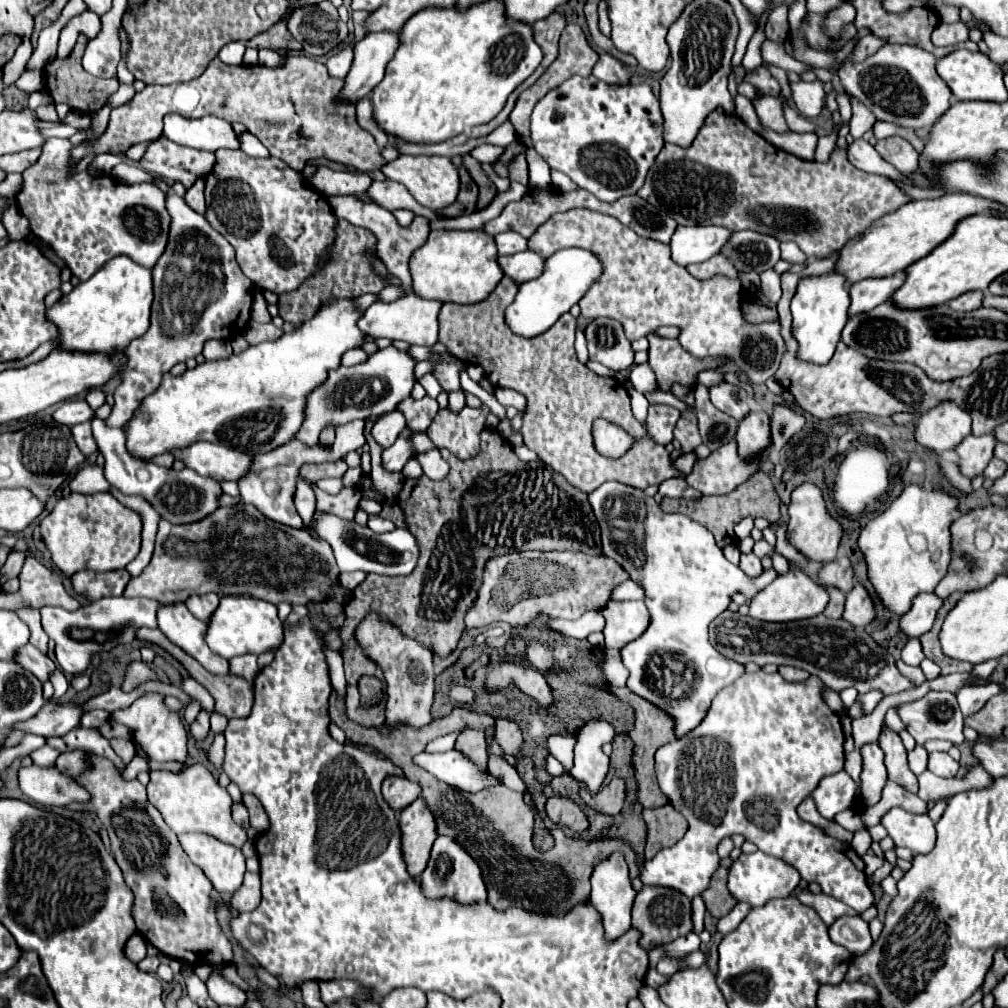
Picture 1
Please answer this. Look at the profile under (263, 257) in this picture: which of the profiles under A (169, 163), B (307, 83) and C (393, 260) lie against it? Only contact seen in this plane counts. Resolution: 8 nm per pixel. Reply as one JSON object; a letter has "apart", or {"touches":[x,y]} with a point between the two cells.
{"A":{"touches":[213,167]},"B":{"touches":[285,163]},"C":{"touches":[331,208]}}

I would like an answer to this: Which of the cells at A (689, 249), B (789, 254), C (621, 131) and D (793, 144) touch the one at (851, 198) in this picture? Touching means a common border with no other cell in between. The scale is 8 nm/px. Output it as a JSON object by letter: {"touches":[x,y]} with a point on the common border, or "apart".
{"A":{"touches":[707,225]},"B":{"touches":[798,247]},"C":{"touches":[650,168]},"D":{"touches":[782,149]}}

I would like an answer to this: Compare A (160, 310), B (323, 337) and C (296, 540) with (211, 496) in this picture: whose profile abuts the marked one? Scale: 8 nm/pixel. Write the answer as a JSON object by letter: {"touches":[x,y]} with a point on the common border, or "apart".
{"A":{"touches":[112,426]},"B":{"touches":[130,453]},"C":{"touches":[190,522]}}

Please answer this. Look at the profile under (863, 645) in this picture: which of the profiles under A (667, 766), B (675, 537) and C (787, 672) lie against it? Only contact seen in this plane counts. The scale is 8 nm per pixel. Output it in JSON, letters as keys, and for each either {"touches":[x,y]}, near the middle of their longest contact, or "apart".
{"A":{"touches":[818,679]},"B":{"touches":[714,646]},"C":{"touches":[796,667]}}

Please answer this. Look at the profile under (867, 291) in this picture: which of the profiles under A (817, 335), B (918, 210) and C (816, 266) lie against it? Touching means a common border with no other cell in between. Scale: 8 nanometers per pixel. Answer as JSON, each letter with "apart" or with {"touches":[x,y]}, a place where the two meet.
{"A":{"touches":[850,301]},"B":{"touches":[876,277]},"C":"apart"}

